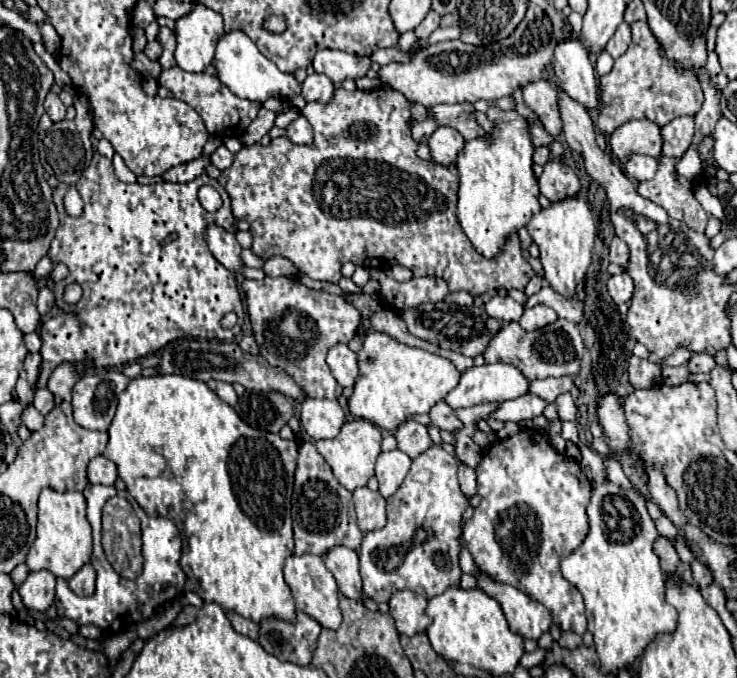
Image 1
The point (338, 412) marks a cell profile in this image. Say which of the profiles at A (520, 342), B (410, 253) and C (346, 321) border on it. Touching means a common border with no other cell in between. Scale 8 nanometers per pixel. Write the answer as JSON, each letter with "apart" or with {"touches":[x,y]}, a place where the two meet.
{"A":"apart","B":"apart","C":{"touches":[322,397]}}

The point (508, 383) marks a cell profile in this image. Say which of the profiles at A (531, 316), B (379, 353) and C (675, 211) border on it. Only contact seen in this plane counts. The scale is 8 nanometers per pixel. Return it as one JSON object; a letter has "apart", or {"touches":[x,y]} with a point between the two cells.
{"A":"apart","B":{"touches":[454,387]},"C":"apart"}

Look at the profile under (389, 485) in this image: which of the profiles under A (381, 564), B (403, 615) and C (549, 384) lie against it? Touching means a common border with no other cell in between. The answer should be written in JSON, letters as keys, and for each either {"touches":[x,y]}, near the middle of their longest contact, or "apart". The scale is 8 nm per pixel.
{"A":{"touches":[402,481]},"B":"apart","C":"apart"}

